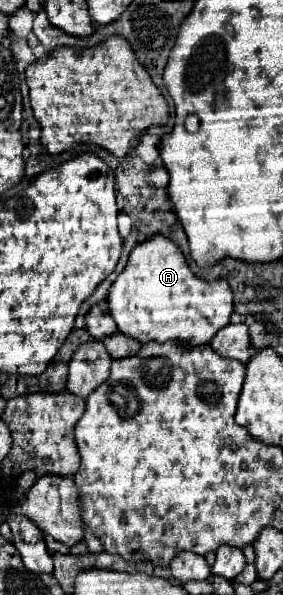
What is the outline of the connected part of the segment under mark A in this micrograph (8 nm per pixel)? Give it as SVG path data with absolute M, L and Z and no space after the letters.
M156 233L132 249L126 267L110 287L108 311L118 331L128 333L140 343L180 339L192 345L204 345L230 323L234 301L228 281L204 281L196 277L178 245L162 233Z

